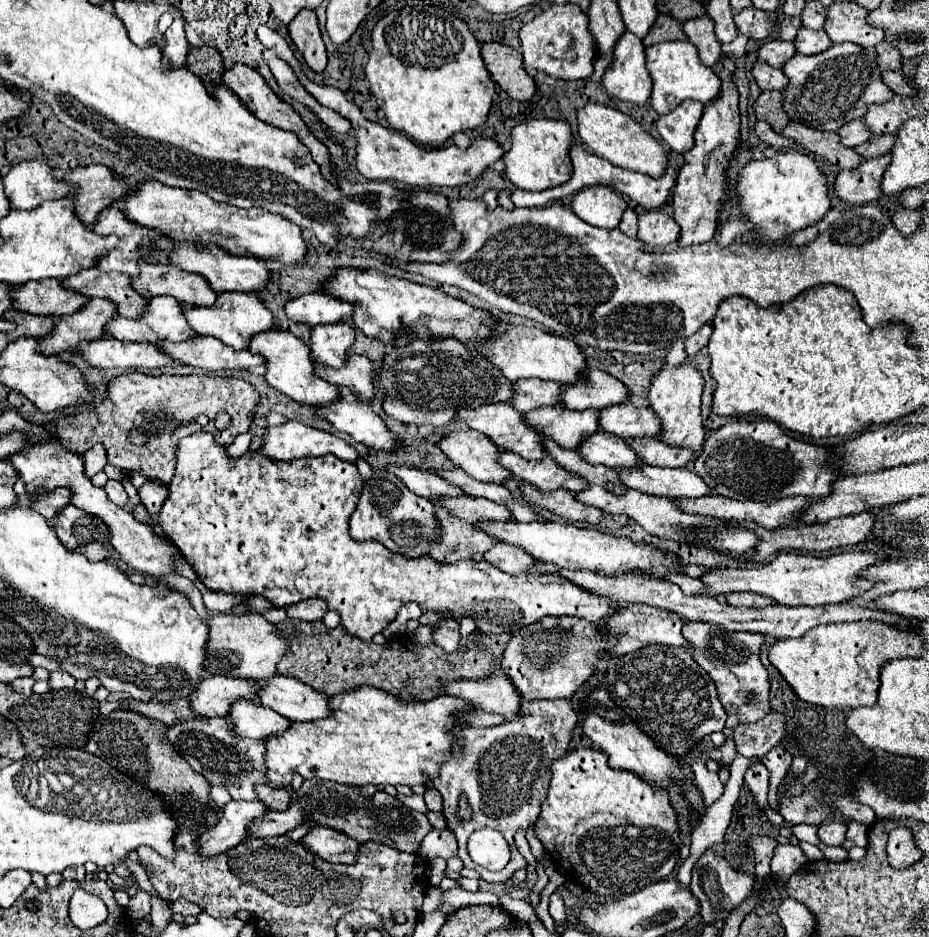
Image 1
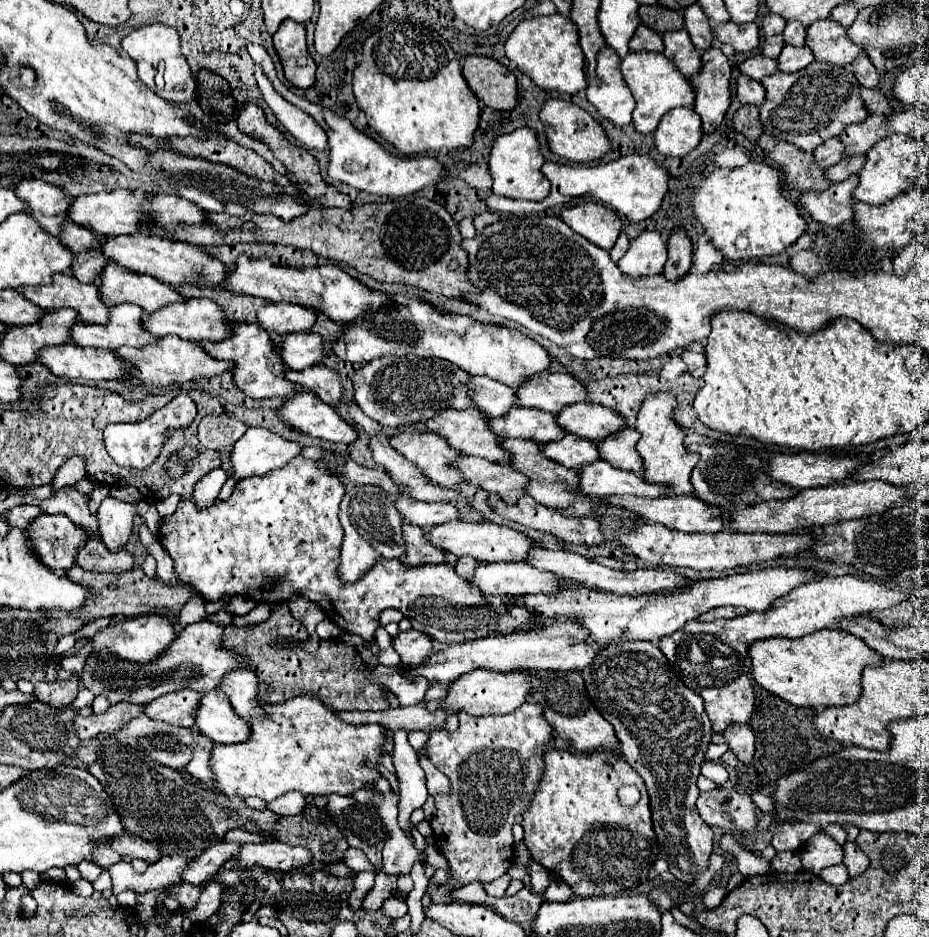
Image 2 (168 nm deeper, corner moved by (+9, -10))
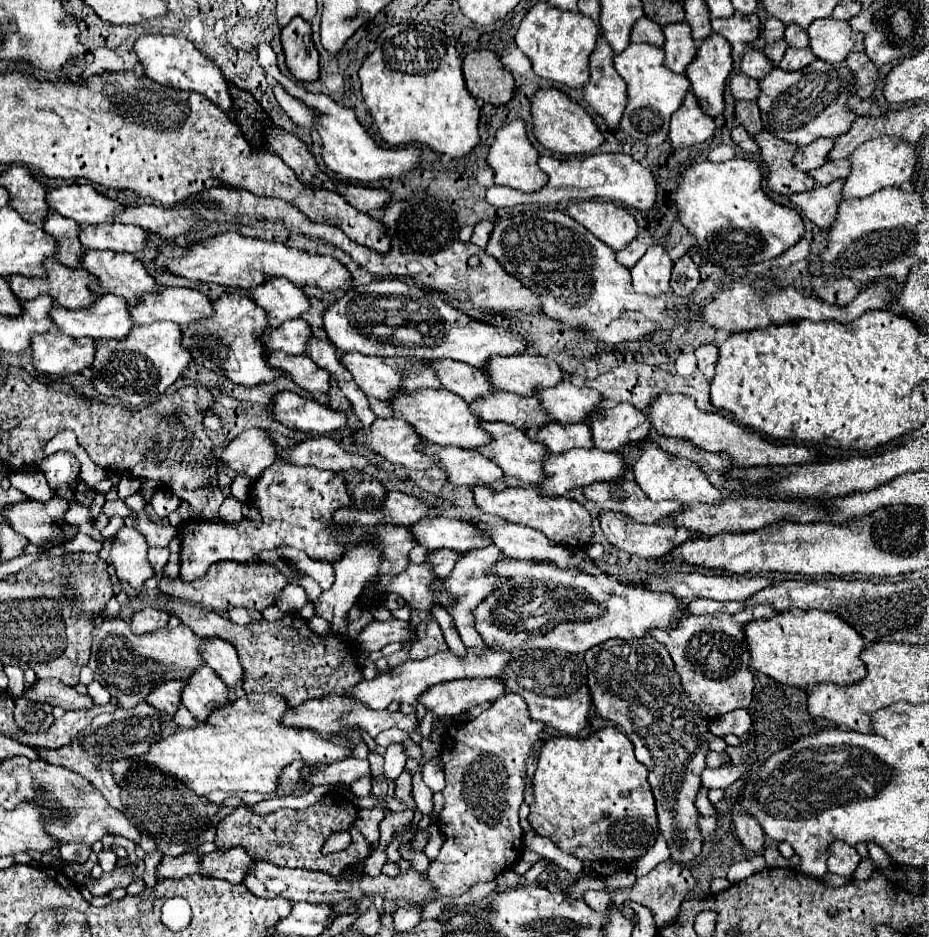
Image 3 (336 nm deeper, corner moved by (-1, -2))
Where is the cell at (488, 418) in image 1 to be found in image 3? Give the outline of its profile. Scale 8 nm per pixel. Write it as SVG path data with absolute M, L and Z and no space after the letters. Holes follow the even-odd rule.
M419 390L419 392L395 392L389 400L391 408L415 428L415 432L439 446L459 446L459 448L479 448L489 442L489 434L479 426L479 420L471 414L469 404L449 390Z

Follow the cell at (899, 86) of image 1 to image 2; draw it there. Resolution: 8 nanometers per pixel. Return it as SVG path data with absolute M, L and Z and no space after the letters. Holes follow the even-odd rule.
M861 88L861 98L865 100L865 106L871 114L893 114L893 106L885 92L877 88Z

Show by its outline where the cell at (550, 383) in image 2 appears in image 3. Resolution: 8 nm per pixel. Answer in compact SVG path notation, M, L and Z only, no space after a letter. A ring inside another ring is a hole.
M529 352L493 356L483 368L489 372L489 378L497 390L513 392L519 396L533 396L539 388L555 386L565 376L565 372L553 360Z

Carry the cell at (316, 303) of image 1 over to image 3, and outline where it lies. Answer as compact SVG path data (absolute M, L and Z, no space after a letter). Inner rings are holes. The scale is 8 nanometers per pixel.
M267 278L251 294L253 300L265 310L269 326L299 318L305 310L309 310L309 298L305 292L287 278Z

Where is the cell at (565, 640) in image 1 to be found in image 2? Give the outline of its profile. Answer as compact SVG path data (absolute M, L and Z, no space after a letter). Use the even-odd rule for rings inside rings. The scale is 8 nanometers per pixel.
M477 668L475 672L469 672L467 676L461 676L455 680L451 686L447 698L441 700L441 708L447 712L461 712L465 710L467 714L473 716L483 716L483 714L507 714L519 708L519 704L527 702L527 696L531 694L531 680L535 672L487 672L485 668Z

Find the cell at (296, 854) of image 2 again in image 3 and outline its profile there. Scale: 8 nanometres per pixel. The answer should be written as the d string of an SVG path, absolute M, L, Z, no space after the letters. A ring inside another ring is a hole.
M241 846L231 848L229 852L211 852L201 856L201 874L211 878L221 878L231 884L241 884L247 874L247 868L255 862L249 858Z

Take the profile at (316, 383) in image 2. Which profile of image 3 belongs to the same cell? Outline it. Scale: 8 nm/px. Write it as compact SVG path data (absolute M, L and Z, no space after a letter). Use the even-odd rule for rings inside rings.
M267 352L267 362L273 368L279 368L283 374L287 374L301 390L325 394L329 390L329 372L313 364L309 356L299 354L291 356L285 352Z

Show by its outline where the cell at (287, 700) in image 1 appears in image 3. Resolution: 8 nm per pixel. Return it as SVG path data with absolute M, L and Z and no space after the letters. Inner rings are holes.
M215 636L203 638L203 644L199 646L199 654L205 660L205 664L209 668L213 668L213 672L227 686L235 686L237 682L241 682L243 670L241 670L241 664L239 664L239 656L227 640L219 640Z

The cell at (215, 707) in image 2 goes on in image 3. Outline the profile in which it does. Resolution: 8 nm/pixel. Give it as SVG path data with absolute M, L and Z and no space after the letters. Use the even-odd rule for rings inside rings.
M209 666L197 668L185 682L187 684L181 692L181 702L199 722L207 720L211 710L229 702L227 686Z

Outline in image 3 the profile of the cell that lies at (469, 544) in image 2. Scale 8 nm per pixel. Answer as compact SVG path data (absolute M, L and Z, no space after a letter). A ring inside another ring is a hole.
M445 516L421 518L421 522L409 526L409 530L413 538L427 550L447 548L455 552L467 552L491 544L489 536L477 530L471 522L459 518L445 518Z

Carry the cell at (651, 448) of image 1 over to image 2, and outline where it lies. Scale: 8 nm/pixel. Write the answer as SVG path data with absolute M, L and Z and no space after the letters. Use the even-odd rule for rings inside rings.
M631 426L599 442L599 454L619 470L629 470L635 474L643 472L643 460L639 460L637 452L637 430Z

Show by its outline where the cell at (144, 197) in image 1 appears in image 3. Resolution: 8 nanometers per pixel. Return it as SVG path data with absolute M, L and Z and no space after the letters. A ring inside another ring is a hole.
M71 184L47 192L47 204L57 214L75 220L77 224L113 222L113 216L125 206L99 194L89 184Z

